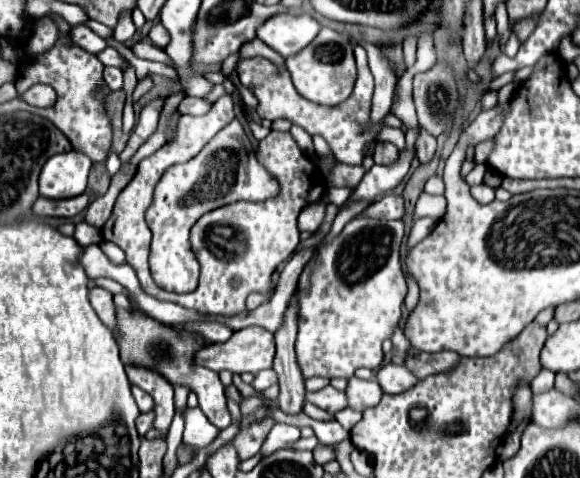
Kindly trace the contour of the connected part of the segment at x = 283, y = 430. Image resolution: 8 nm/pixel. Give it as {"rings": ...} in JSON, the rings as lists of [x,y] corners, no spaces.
{"rings":[[[276,423],[270,429],[270,433],[268,433],[268,437],[266,437],[264,445],[262,445],[262,459],[268,457],[268,455],[272,455],[278,449],[288,447],[290,443],[294,443],[298,439],[300,439],[300,429],[298,427],[286,425],[286,423]]]}

